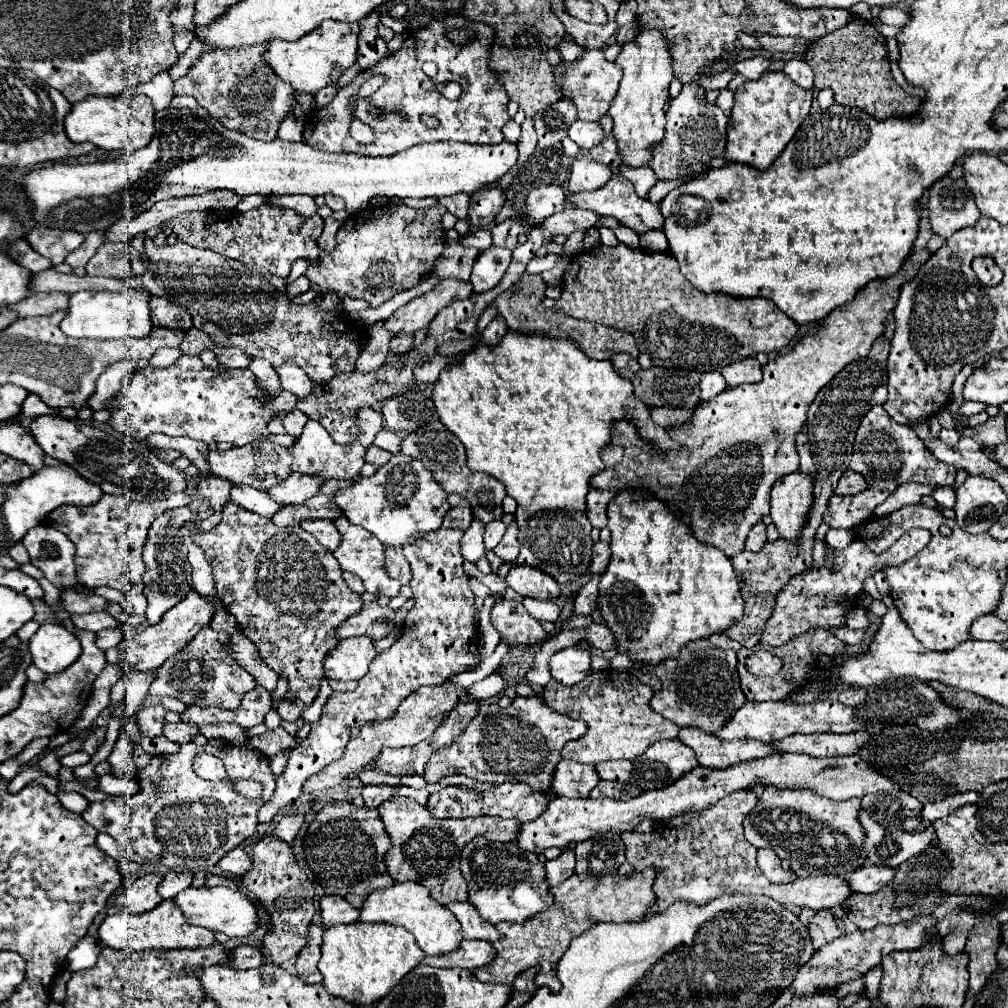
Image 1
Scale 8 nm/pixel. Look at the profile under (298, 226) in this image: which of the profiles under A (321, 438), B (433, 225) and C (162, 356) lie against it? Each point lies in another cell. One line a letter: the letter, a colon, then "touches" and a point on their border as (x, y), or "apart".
A: apart
B: touches (318, 260)
C: apart

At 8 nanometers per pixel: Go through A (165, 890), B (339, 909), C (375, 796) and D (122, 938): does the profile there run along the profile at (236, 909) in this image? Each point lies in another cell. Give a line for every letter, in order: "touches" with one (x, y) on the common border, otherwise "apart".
A: touches (182, 890)
B: apart
C: apart
D: touches (188, 921)

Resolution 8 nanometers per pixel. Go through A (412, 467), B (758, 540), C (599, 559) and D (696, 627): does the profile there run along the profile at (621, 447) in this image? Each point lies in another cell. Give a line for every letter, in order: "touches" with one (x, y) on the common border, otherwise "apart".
A: apart
B: touches (748, 533)
C: apart
D: touches (709, 544)

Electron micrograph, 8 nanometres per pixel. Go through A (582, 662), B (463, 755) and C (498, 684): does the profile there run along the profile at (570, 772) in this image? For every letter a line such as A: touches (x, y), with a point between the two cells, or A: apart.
A: apart
B: touches (552, 776)
C: apart

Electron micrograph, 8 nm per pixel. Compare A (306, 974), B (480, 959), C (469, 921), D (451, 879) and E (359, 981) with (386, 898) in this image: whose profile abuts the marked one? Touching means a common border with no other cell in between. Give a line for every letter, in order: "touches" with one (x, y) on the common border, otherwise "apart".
A: apart
B: touches (458, 947)
C: touches (458, 921)
D: touches (426, 888)
E: touches (400, 926)

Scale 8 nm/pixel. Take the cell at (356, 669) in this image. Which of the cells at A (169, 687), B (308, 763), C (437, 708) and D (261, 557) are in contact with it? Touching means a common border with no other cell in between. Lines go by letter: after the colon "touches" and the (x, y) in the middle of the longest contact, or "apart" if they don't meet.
A: apart
B: touches (369, 666)
C: apart
D: touches (325, 658)

